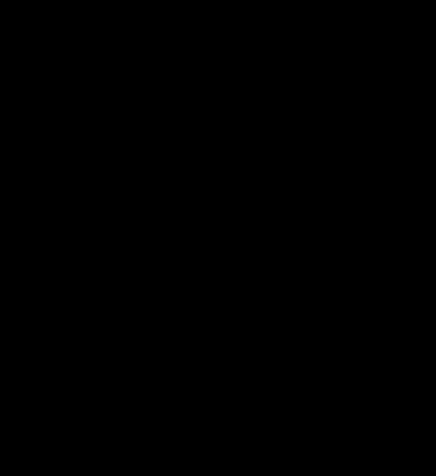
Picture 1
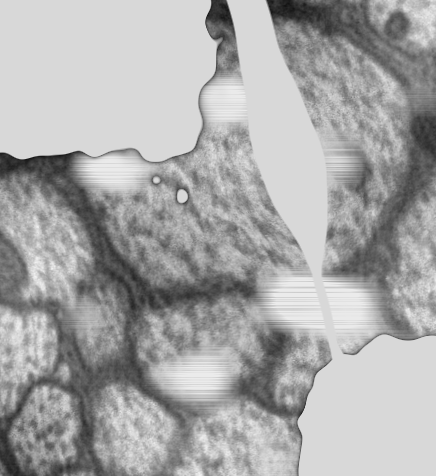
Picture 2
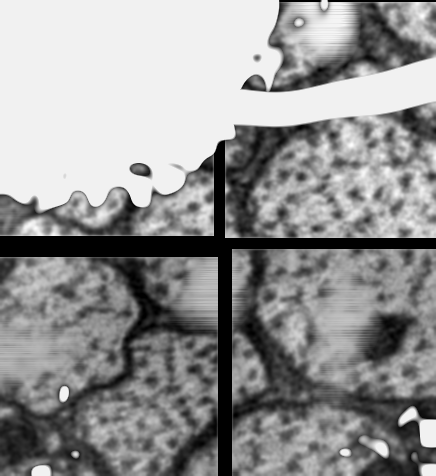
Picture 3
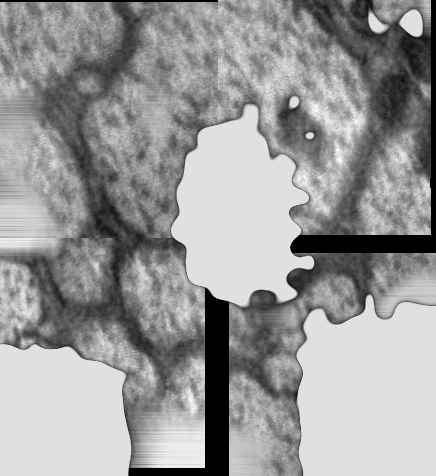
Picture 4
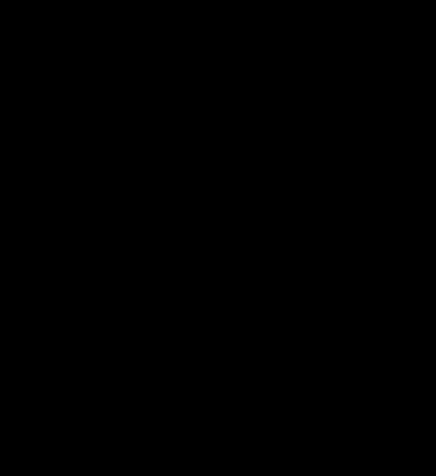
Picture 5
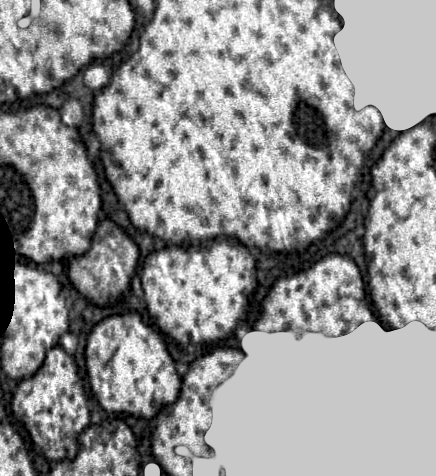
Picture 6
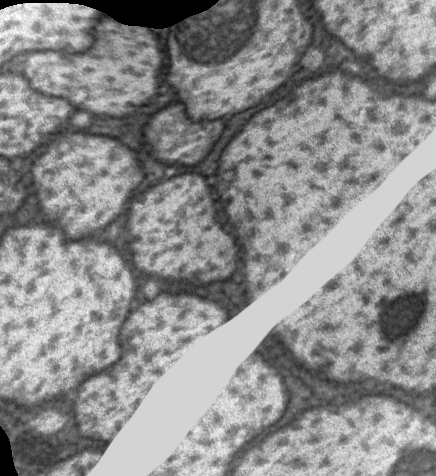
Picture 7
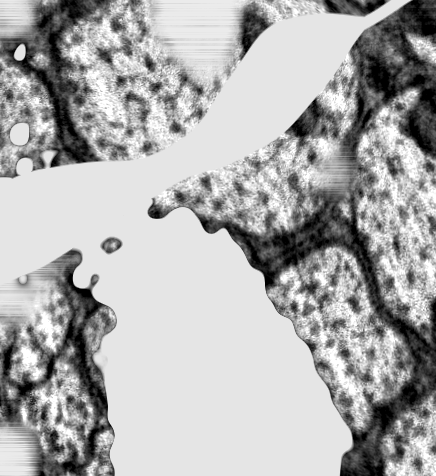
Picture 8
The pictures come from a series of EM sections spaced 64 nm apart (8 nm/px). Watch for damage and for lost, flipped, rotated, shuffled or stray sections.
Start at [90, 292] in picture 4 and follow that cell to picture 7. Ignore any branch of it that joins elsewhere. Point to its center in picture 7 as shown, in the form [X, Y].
[175, 140]

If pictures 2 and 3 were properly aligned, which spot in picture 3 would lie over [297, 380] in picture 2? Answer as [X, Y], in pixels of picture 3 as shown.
[155, 356]

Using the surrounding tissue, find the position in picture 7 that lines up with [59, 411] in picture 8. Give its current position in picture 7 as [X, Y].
[12, 115]

